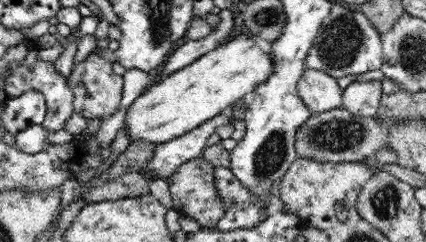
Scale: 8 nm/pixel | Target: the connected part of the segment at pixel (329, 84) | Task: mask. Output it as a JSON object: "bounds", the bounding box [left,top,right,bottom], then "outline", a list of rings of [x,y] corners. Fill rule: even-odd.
{"bounds":[296,69,342,113],"outline":[[[305,69],[296,88],[299,97],[313,113],[342,105],[342,91],[337,80],[318,69]]]}

